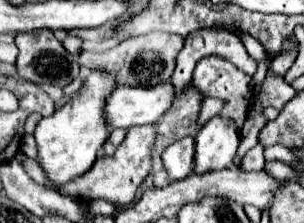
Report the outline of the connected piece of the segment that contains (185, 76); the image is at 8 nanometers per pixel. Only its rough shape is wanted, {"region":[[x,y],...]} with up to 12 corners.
{"region":[[199,29],[185,39],[171,77],[177,93],[197,61],[223,55],[247,75],[257,63],[235,33]]}

